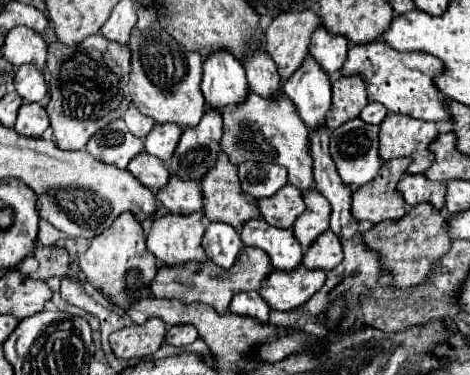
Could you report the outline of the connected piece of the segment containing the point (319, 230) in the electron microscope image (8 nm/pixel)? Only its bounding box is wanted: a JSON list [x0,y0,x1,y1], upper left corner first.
[294,189,330,249]

